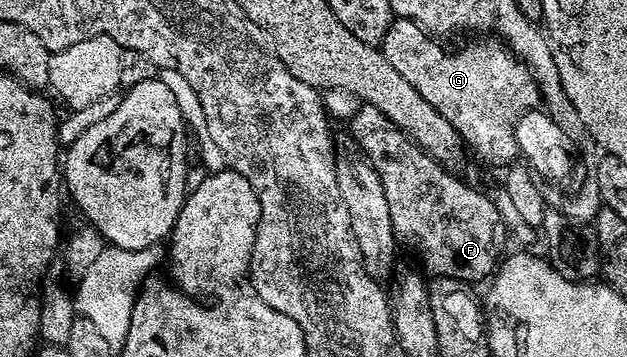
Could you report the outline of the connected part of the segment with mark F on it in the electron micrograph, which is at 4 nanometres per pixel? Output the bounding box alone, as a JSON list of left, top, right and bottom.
[350,105,506,284]

